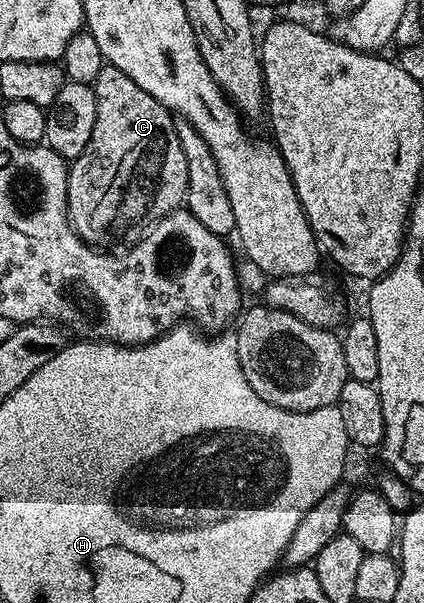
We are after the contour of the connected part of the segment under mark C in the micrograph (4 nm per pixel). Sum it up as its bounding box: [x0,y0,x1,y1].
[66,63,188,246]

